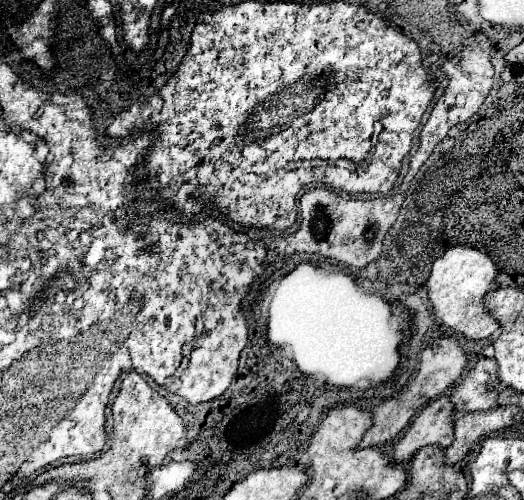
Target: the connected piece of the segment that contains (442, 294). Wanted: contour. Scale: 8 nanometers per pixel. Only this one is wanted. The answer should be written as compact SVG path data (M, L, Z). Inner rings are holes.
M470 246L450 248L450 256L440 256L434 262L432 274L428 278L428 298L432 302L436 318L466 340L482 340L492 336L500 328L500 324L484 308L484 296L494 288L496 276L498 266L486 252Z

